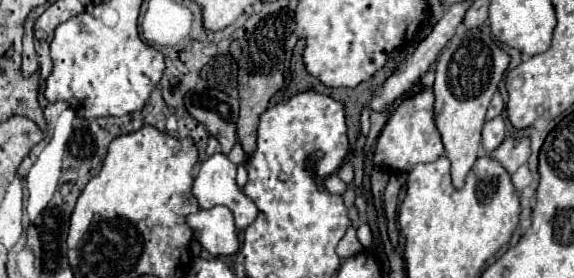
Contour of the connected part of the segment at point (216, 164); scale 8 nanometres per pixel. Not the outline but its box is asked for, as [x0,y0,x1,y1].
[193,152,257,230]

